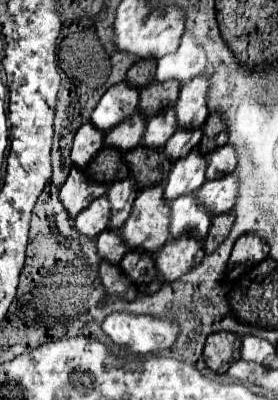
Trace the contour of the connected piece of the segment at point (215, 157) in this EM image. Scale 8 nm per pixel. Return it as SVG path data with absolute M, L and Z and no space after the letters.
M224 145L210 155L208 169L206 169L206 179L212 181L212 179L226 177L234 171L234 165L236 165L236 153L230 145Z

